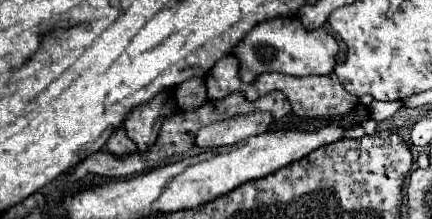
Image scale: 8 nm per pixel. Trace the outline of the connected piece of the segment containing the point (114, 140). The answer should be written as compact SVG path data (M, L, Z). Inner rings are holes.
M118 128L118 130L110 136L110 140L106 142L106 148L108 148L112 154L116 154L116 156L126 156L126 154L136 152L136 146L132 144L132 140L128 140L128 138L124 136L124 128Z

